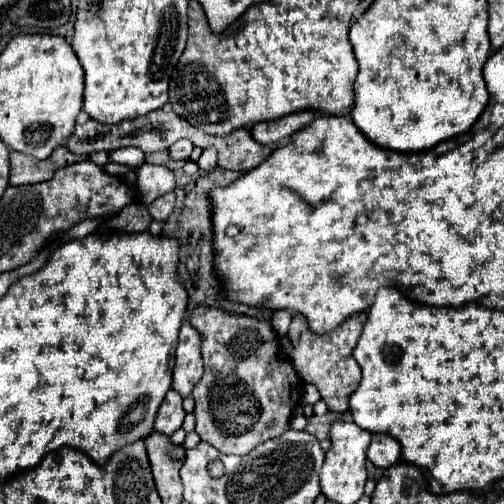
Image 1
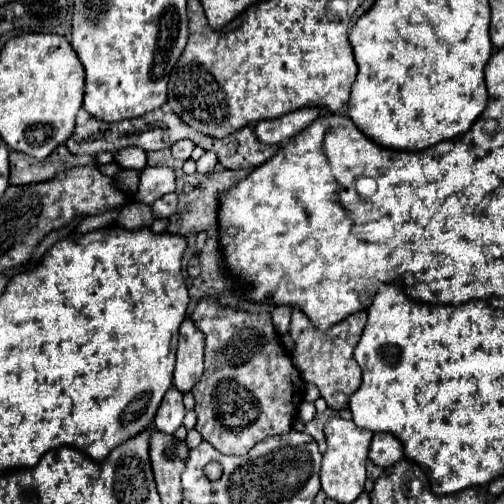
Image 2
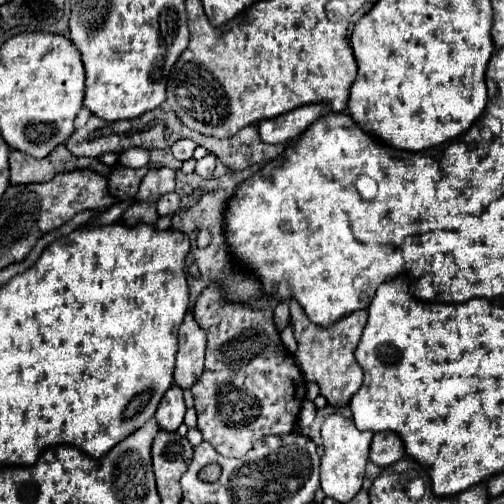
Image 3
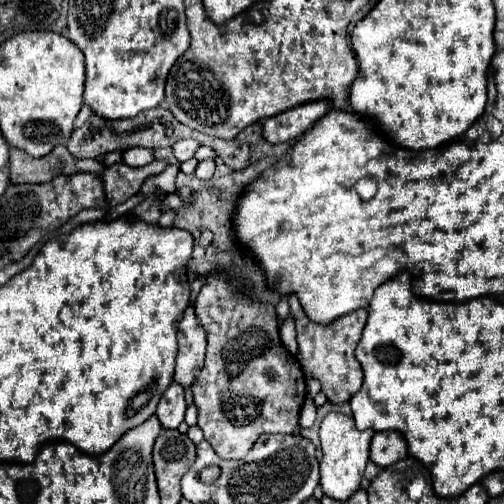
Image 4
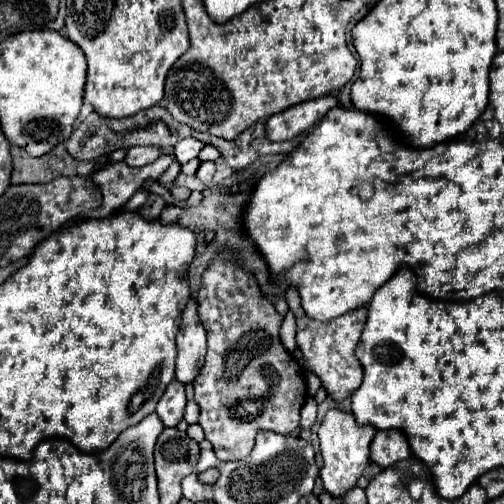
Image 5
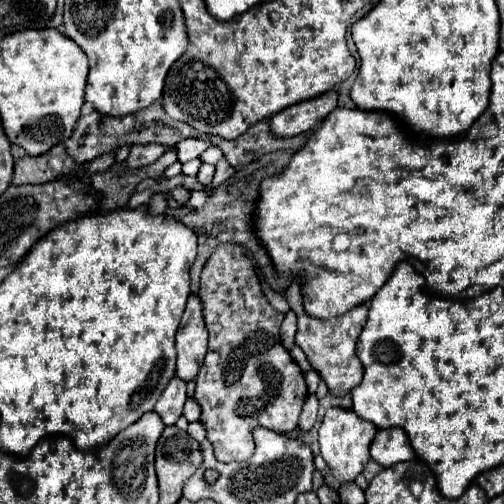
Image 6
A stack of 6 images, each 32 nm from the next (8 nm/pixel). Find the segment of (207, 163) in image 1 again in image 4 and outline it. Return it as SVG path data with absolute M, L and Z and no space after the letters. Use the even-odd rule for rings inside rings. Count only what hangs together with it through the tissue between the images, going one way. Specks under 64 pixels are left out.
M202 160L196 168L196 176L200 180L212 180L212 174L214 174L214 160Z

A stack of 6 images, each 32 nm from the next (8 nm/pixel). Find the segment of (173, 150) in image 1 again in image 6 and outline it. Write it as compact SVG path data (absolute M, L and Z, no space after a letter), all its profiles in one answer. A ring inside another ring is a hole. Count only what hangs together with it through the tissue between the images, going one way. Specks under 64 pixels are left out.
M186 138L186 140L180 140L176 144L176 150L178 150L178 160L184 164L184 162L190 162L194 158L200 158L202 152L206 148L214 146L212 142L206 142L206 140L200 140L200 138Z

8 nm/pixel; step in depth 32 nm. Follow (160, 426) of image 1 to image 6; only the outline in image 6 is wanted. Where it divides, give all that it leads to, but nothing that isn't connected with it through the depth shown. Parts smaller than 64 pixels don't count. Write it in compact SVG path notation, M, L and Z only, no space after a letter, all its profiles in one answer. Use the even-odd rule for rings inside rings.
M174 376L168 382L168 386L164 388L154 410L160 414L160 418L164 420L166 426L172 426L178 420L178 416L182 414L184 402L186 402L186 382L180 380L178 376Z

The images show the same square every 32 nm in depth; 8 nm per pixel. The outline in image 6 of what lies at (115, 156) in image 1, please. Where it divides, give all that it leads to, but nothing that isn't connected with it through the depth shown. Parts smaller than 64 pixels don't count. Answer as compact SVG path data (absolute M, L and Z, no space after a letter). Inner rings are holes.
M142 144L142 146L132 146L130 156L126 160L126 164L130 168L140 168L140 166L148 166L152 162L156 162L162 154L164 154L164 146L162 144Z

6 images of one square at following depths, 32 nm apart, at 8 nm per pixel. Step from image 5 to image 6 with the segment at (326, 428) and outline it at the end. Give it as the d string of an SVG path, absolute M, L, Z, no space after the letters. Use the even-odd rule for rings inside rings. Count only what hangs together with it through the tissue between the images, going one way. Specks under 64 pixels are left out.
M330 408L324 414L324 420L318 428L318 440L320 440L320 452L326 460L330 472L326 474L326 484L332 488L338 488L340 482L352 482L370 460L370 444L376 436L376 426L372 422L360 420L354 412L346 408Z

